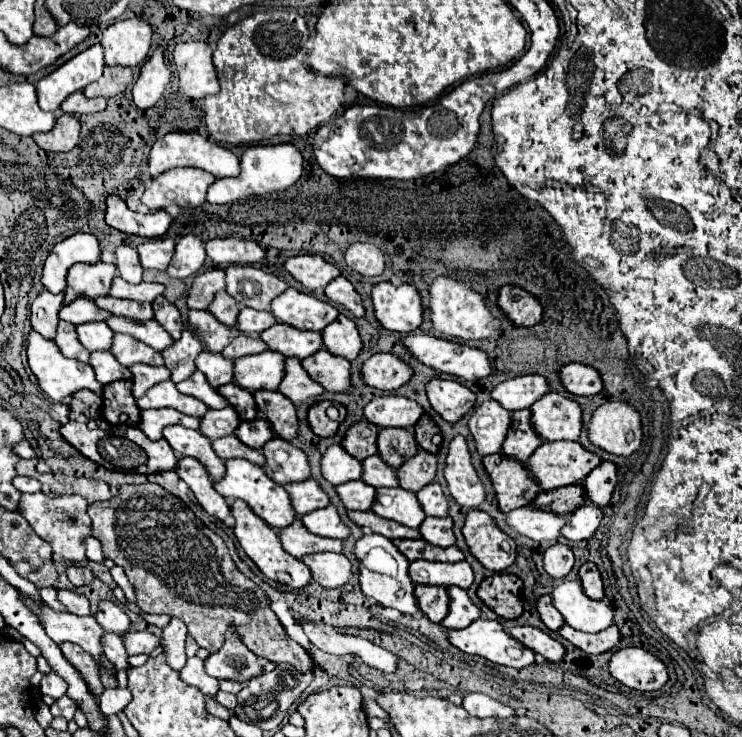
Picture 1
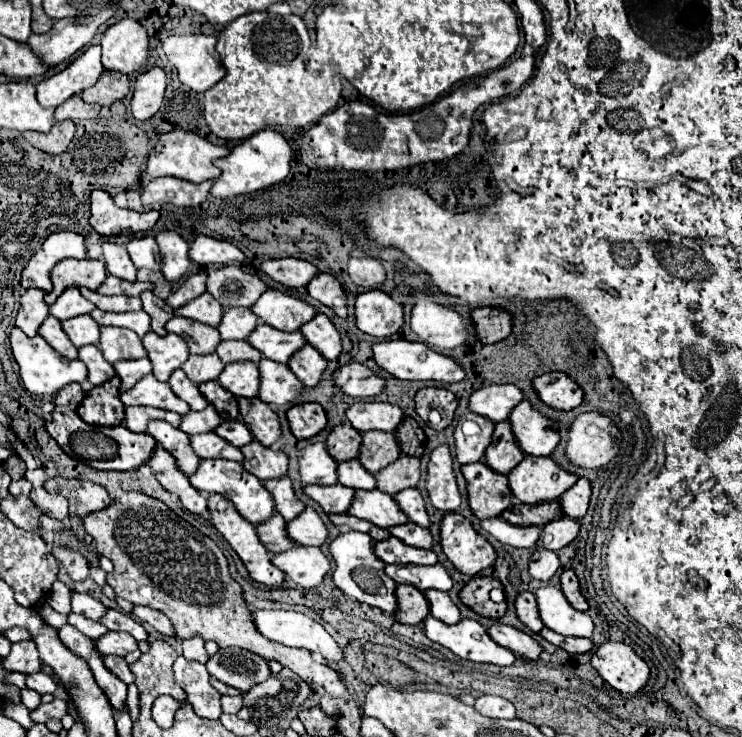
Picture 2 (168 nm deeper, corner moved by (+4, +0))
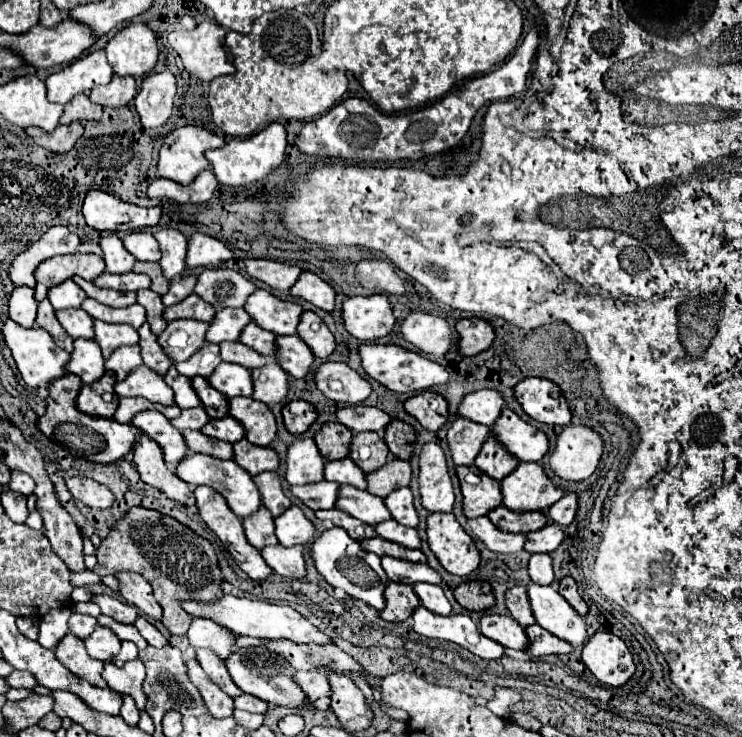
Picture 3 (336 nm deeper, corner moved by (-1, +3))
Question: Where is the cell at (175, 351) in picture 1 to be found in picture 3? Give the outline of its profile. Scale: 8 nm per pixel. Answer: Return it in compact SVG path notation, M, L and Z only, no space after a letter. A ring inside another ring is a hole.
M144 323L140 329L138 329L138 335L140 335L140 351L142 351L142 361L146 363L146 367L150 367L152 371L164 375L166 369L172 365L172 361L162 353L162 347L158 345L156 341L156 335L150 331L150 325Z

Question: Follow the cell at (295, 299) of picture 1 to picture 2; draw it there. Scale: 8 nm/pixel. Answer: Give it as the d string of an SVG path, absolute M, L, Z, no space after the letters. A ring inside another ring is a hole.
M273 288L261 294L261 298L251 306L251 310L259 318L263 318L265 324L283 332L295 332L317 316L317 310L311 304Z

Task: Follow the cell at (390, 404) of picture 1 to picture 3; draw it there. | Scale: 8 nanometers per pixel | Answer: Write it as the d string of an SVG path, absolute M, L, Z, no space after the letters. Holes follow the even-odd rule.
M354 405L354 407L338 409L336 419L338 419L338 423L346 425L354 433L384 431L386 425L390 423L390 417L384 411L380 411L376 407L366 407L366 405Z

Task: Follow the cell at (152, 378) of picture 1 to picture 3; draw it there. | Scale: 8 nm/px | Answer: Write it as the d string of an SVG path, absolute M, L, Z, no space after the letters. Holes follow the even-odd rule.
M124 345L118 347L108 359L106 359L106 369L116 373L116 379L122 381L126 377L126 373L130 373L130 369L142 365L142 355L140 355L140 347L138 345Z

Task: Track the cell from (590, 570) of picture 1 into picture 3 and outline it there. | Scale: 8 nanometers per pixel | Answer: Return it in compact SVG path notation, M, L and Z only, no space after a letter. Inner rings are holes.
M564 577L562 581L560 581L560 589L558 589L558 593L570 603L570 607L578 613L578 615L586 615L588 613L588 605L582 601L582 597L578 595L578 589L576 589L576 583L574 583L574 579L572 577Z

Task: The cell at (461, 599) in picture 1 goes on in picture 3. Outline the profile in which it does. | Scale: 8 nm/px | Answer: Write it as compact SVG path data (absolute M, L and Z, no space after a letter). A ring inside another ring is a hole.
M416 583L414 593L420 601L422 607L426 607L428 611L436 613L436 615L450 615L452 605L448 603L448 599L444 597L444 591L440 585L432 585L432 583Z

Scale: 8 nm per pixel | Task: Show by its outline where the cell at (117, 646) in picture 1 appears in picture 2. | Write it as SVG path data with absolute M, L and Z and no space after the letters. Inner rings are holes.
M105 656L105 666L107 668L113 668L113 672L117 672L117 676L125 682L125 684L131 684L135 680L133 672L129 670L129 664L125 662L125 658L121 656Z

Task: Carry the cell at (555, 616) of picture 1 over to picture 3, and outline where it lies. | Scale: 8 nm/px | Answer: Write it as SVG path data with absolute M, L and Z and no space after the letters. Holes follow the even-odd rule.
M518 585L518 587L508 589L506 591L506 607L518 625L522 625L522 627L534 625L534 617L530 613L530 603L526 597L526 587Z

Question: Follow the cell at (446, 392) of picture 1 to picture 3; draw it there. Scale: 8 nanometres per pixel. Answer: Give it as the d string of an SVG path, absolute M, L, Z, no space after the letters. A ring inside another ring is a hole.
M422 391L404 401L406 413L410 413L426 431L438 431L448 419L448 403L438 393Z

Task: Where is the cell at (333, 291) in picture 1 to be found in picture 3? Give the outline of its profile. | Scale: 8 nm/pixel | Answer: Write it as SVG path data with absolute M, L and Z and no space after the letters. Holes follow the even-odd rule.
M308 271L300 273L298 281L290 289L290 295L300 297L324 311L334 309L334 289L328 283L324 283L318 275L308 273Z

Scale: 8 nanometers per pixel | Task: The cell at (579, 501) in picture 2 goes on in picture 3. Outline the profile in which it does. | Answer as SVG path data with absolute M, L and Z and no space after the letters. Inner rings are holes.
M568 493L568 495L564 495L560 501L556 501L548 509L546 517L548 517L550 523L562 525L562 527L570 525L572 519L574 519L574 515L576 515L576 505L578 505L578 495L576 493Z

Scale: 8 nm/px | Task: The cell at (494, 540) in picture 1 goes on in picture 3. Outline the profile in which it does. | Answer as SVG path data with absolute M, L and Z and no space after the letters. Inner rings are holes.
M430 513L426 519L426 537L430 551L448 573L464 577L478 567L480 553L452 513Z

